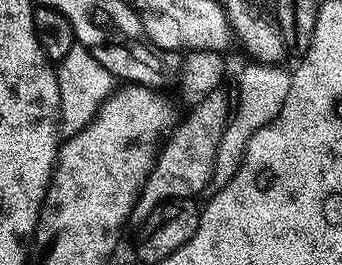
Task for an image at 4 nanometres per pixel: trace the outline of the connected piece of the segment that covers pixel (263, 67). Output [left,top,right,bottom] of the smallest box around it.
[206,63,292,196]

